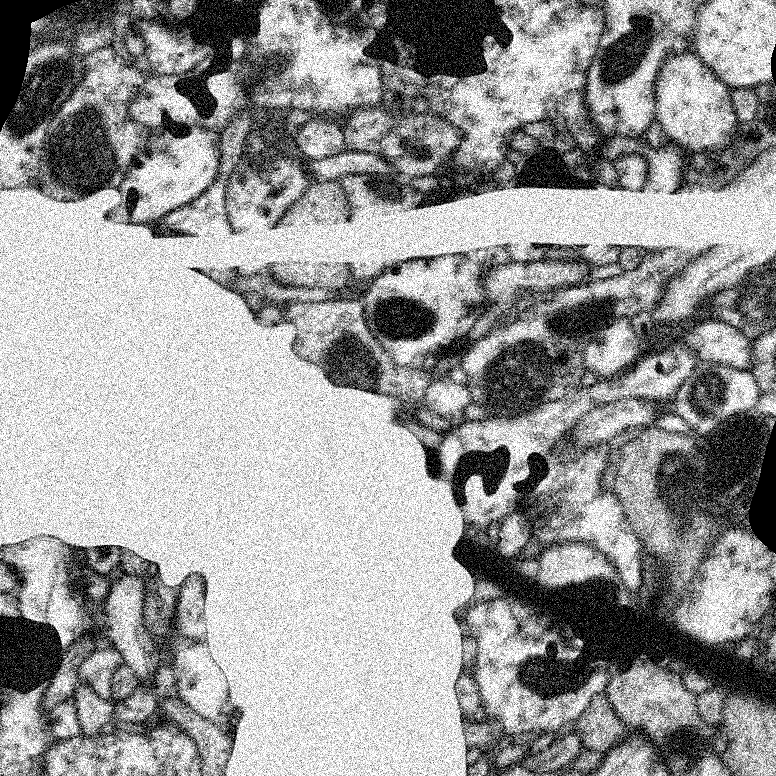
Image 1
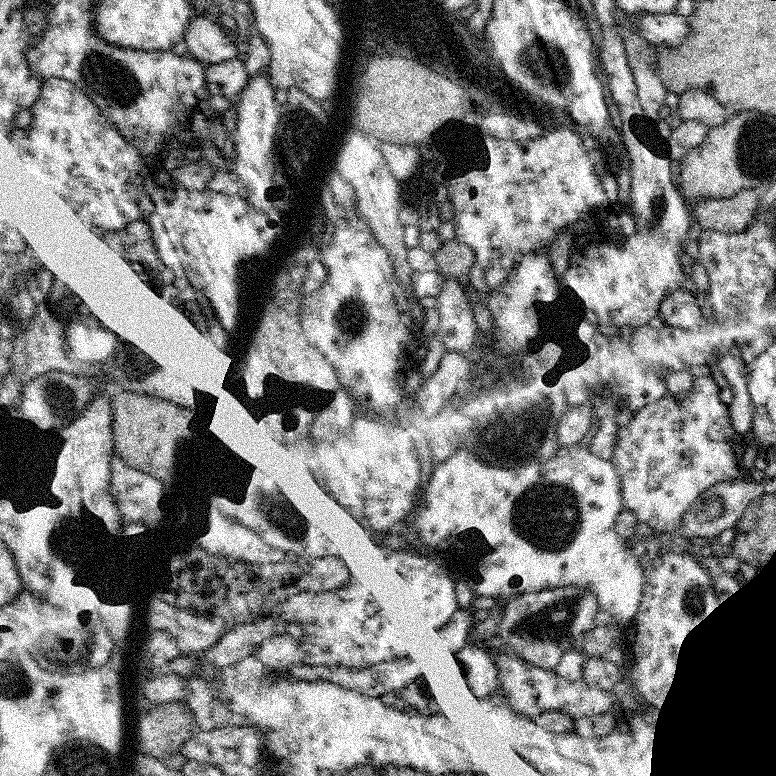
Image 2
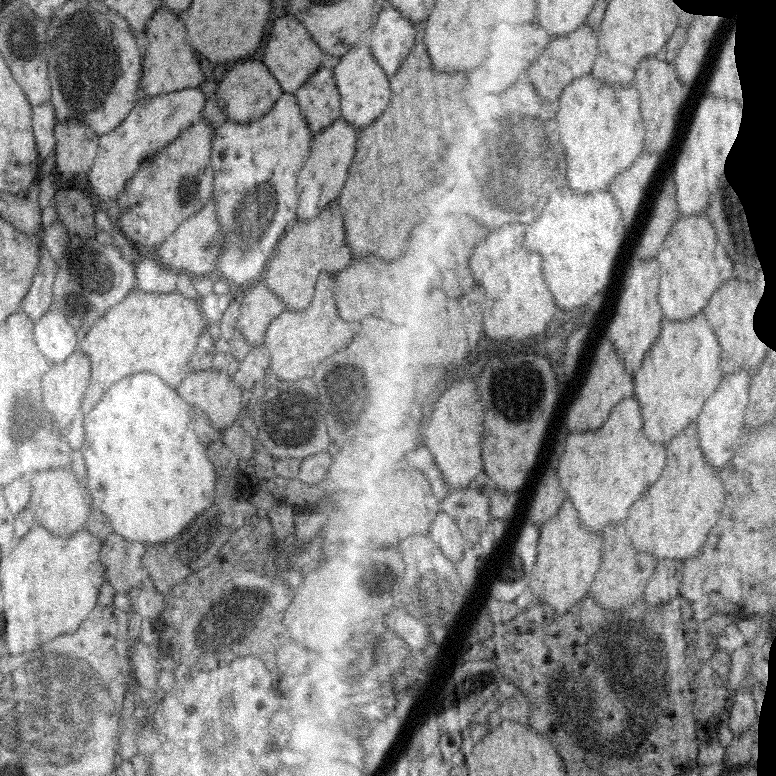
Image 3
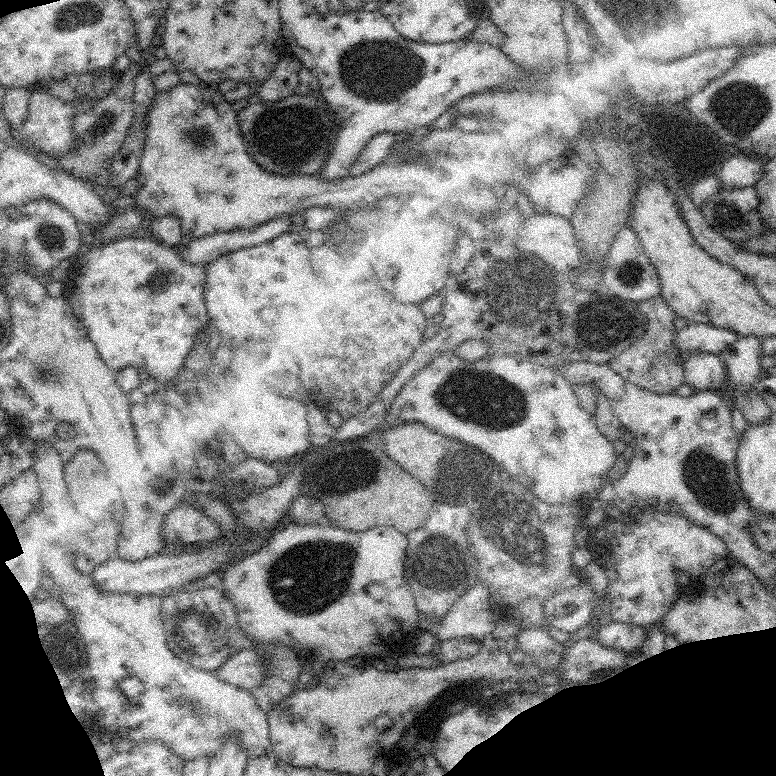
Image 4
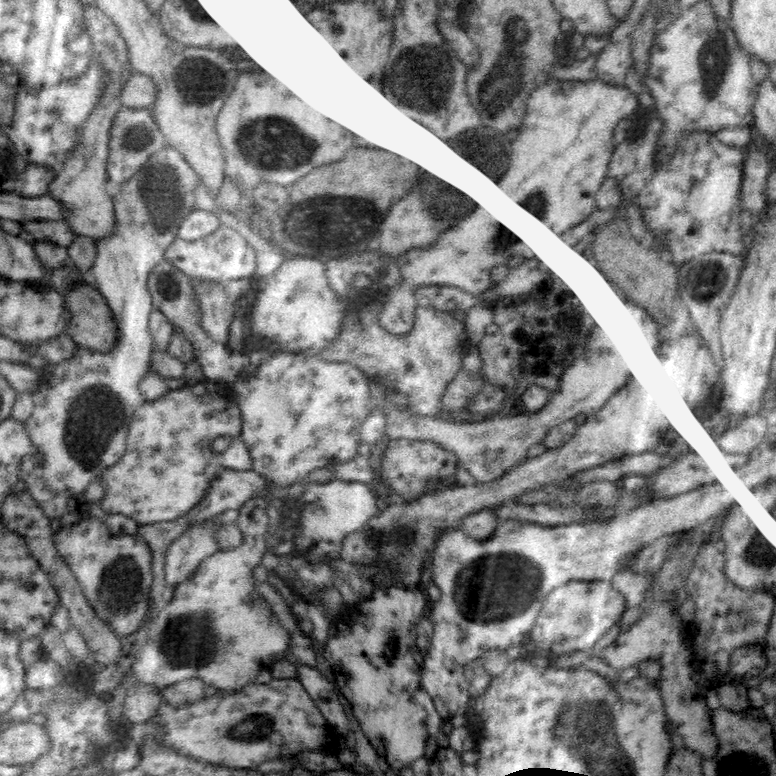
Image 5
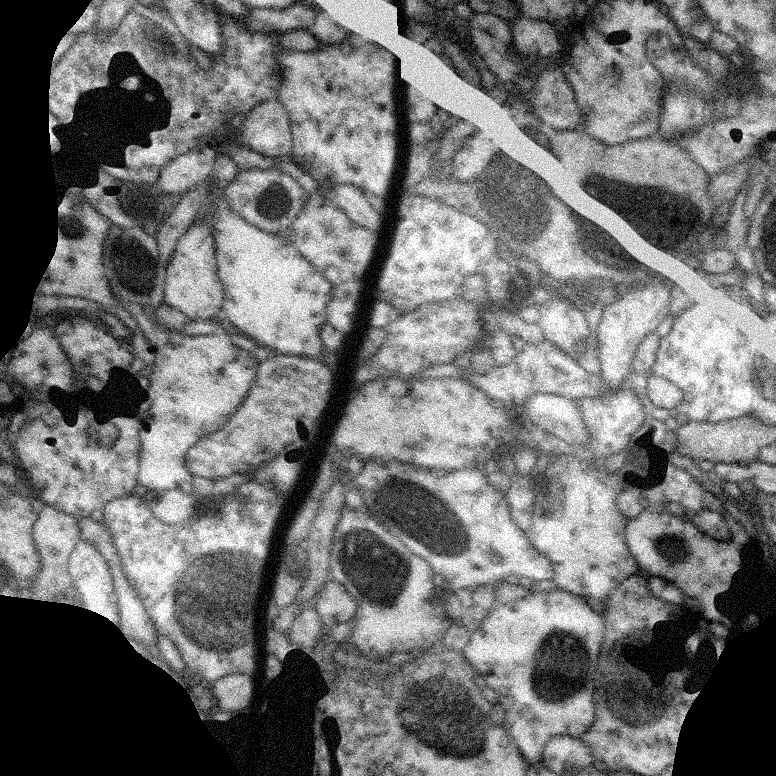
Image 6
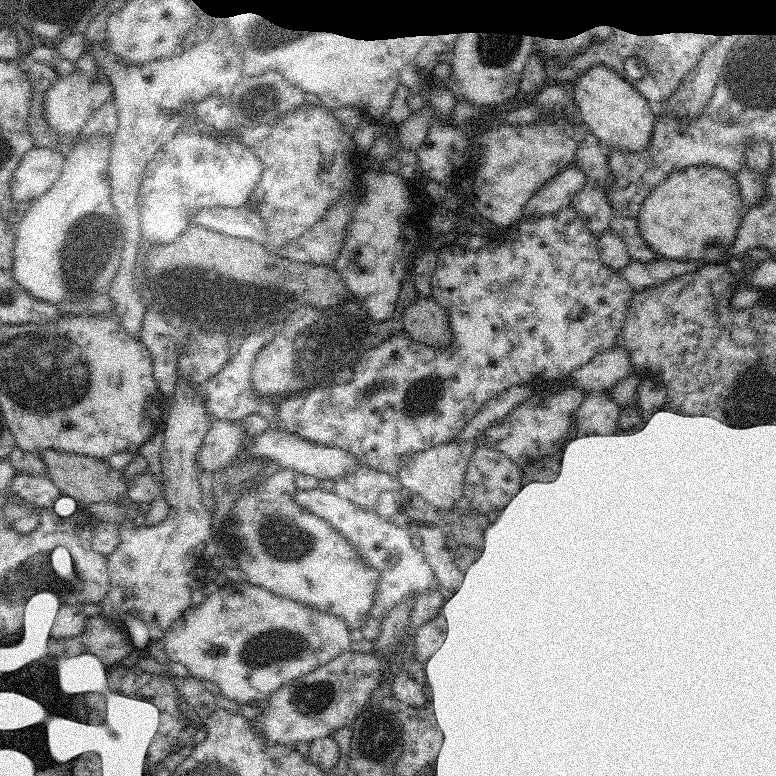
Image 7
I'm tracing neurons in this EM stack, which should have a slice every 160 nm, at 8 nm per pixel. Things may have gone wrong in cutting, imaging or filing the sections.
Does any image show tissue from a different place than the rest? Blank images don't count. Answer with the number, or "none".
3

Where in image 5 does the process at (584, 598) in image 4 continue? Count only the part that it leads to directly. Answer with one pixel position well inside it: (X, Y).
(578, 1)

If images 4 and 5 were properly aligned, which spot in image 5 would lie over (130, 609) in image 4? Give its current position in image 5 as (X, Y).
(85, 180)

